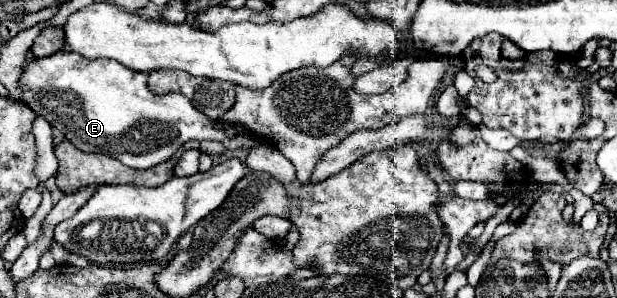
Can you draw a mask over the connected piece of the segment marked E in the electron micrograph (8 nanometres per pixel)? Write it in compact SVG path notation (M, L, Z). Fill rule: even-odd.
M59 51L41 59L33 59L27 63L19 77L19 87L23 91L21 101L27 103L37 115L45 117L55 131L67 137L77 149L85 153L107 153L119 159L123 165L131 169L151 169L163 161L169 161L175 151L187 141L219 141L225 149L251 149L259 145L259 139L249 133L249 129L231 125L225 121L209 119L199 113L185 95L167 93L155 95L147 87L147 75L127 69L125 65L113 59L87 59L73 51Z

